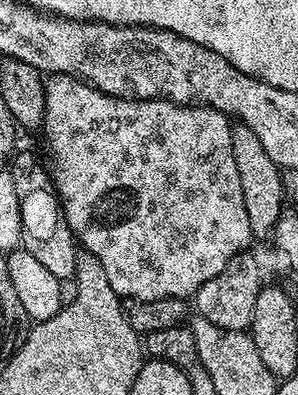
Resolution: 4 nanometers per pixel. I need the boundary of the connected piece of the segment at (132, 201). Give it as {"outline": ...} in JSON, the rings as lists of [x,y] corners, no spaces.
{"outline":[[[54,73],[44,84],[45,124],[43,126],[43,134],[45,133],[45,141],[49,144],[49,153],[53,156],[51,176],[57,195],[61,199],[61,210],[65,212],[67,223],[71,227],[73,236],[77,238],[80,248],[84,250],[84,252],[95,255],[95,259],[99,259],[99,263],[103,263],[103,272],[107,274],[107,279],[111,283],[111,291],[115,291],[118,297],[131,301],[167,299],[168,297],[178,297],[182,299],[192,298],[199,291],[199,287],[203,287],[203,283],[207,283],[207,279],[215,279],[215,275],[219,275],[219,271],[223,271],[223,267],[227,267],[227,263],[231,263],[231,259],[235,259],[235,255],[246,252],[246,250],[250,248],[249,241],[252,242],[254,240],[254,235],[251,231],[250,220],[247,219],[246,204],[243,203],[242,184],[239,183],[238,168],[235,167],[235,158],[232,155],[232,124],[230,118],[226,117],[224,113],[220,113],[218,109],[213,109],[209,105],[199,105],[196,103],[192,105],[179,105],[175,101],[167,101],[164,99],[118,99],[107,95],[103,91],[99,91],[94,85],[89,85],[86,81],[81,81],[78,77],[73,77],[69,73]]]}

